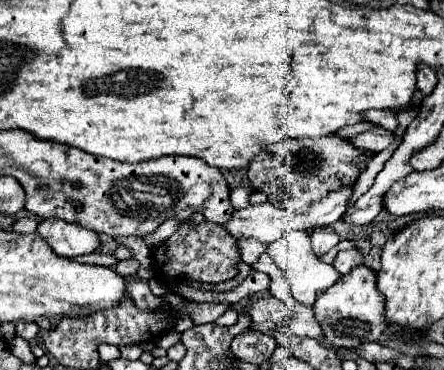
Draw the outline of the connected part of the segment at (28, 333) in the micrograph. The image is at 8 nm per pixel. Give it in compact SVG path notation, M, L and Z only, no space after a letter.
M16 323L16 335L30 341L38 335L38 325L36 323Z

